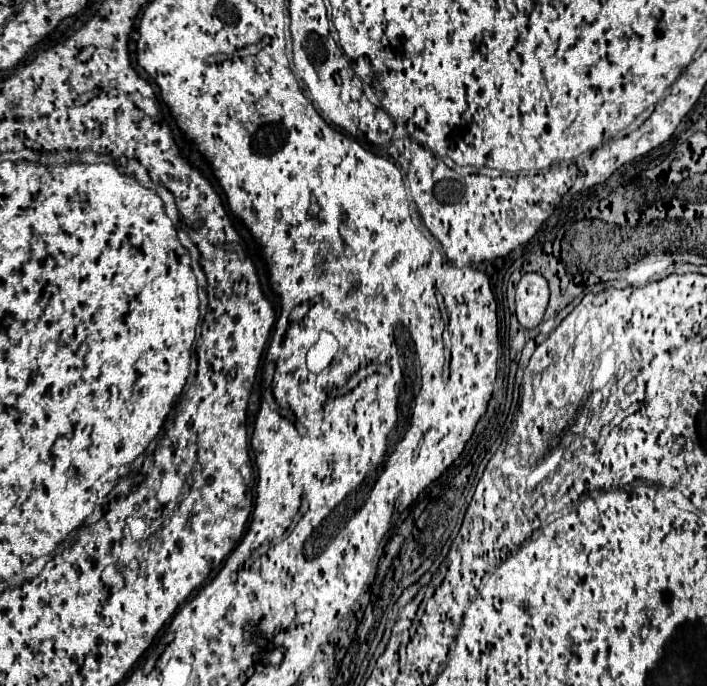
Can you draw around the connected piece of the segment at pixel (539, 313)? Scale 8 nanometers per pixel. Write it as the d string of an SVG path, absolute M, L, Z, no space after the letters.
M540 273L522 275L516 285L516 317L524 329L540 325L548 307L548 281Z

